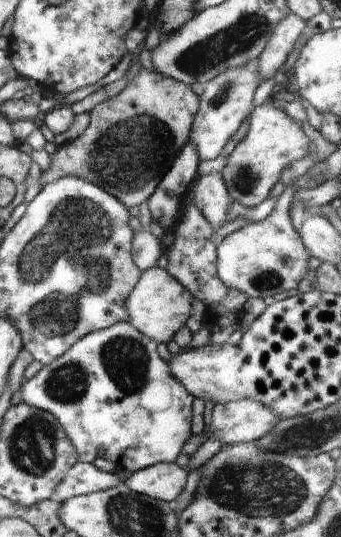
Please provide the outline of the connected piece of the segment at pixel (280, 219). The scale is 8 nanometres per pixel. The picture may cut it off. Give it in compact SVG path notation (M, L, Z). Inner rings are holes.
M302 158L288 164L281 173L281 181L285 185L278 197L272 213L259 222L233 231L226 235L217 246L217 277L228 288L245 293L251 301L268 303L276 296L285 296L290 289L303 288L304 275L308 271L308 260L311 255L303 244L300 234L294 230L290 222L290 204L295 197L296 179L311 169L310 163Z

